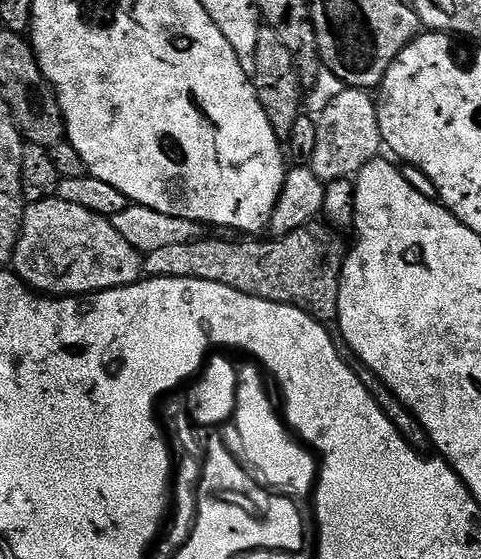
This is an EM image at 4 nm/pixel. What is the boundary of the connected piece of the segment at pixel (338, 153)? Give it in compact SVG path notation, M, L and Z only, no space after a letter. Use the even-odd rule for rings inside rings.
M346 87L325 109L317 120L317 133L313 136L314 174L323 181L347 180L356 177L367 162L378 159L382 151L381 131L377 117L377 100L368 91Z

